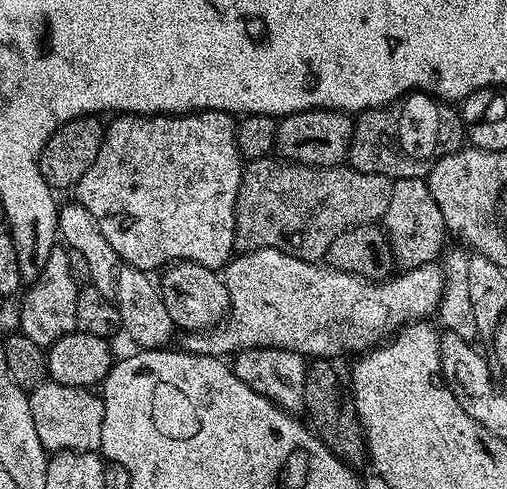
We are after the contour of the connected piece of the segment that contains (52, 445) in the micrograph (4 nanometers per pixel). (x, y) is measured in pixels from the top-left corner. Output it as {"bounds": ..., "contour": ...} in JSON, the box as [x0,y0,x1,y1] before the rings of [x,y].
{"bounds":[29,382,104,452],"contour":[[[39,382],[29,391],[32,418],[37,435],[47,452],[64,450],[97,451],[104,442],[104,412],[102,399],[85,386],[65,386],[59,382]]]}

